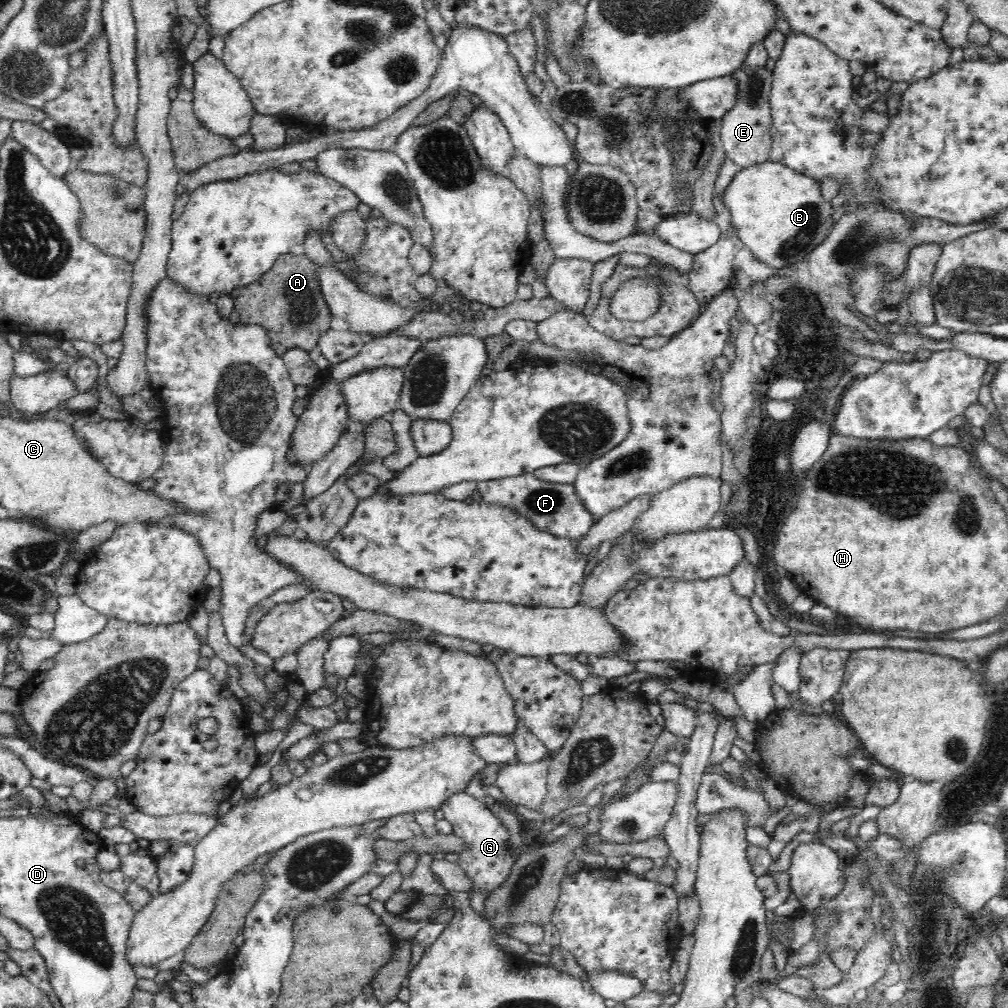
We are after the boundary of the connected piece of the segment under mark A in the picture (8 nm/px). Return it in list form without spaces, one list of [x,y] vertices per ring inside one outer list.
[[[296,250],[279,256],[272,268],[256,282],[231,292],[239,323],[254,324],[264,329],[270,346],[278,356],[288,349],[301,348],[310,352],[319,344],[323,332],[330,329],[332,316],[328,303],[322,294],[319,266],[304,252]]]

